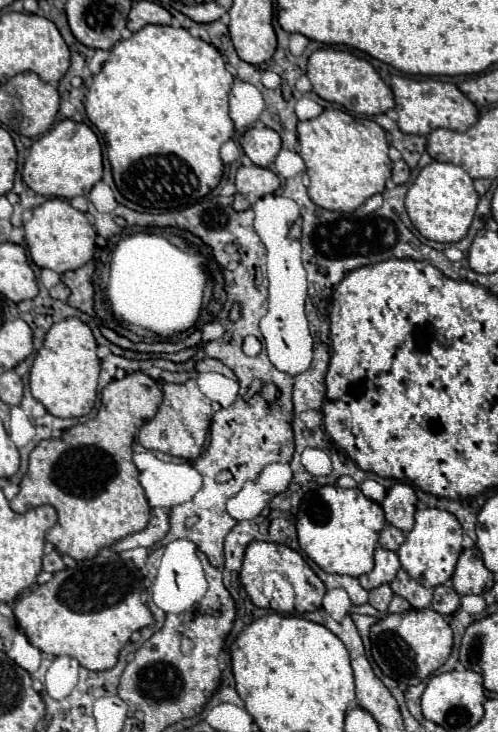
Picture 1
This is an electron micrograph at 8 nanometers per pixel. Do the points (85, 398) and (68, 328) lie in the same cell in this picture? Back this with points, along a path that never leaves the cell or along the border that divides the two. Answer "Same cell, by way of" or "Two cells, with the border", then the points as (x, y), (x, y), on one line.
Same cell, by way of (71, 362)

